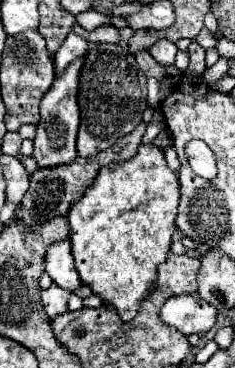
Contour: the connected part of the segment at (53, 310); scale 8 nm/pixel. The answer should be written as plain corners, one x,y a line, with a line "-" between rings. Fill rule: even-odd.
55,282
41,292
41,302
43,302
43,308
47,312
49,318
55,318
57,314
63,314
67,312
67,298
71,296
69,290
57,286

